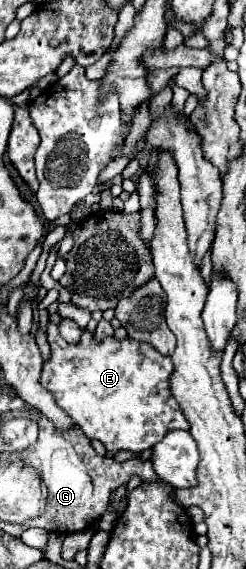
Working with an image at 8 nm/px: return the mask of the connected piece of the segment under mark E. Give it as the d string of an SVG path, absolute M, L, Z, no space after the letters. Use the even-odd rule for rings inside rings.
M48 324L48 342L52 352L42 368L42 386L54 394L58 406L68 412L88 440L100 440L110 456L120 450L140 454L154 448L172 430L190 430L182 408L168 392L174 364L170 364L168 356L150 348L150 344L130 338L116 340L114 336L98 342L88 328L82 328L80 342L74 344L84 346L82 352L66 344L54 324Z

